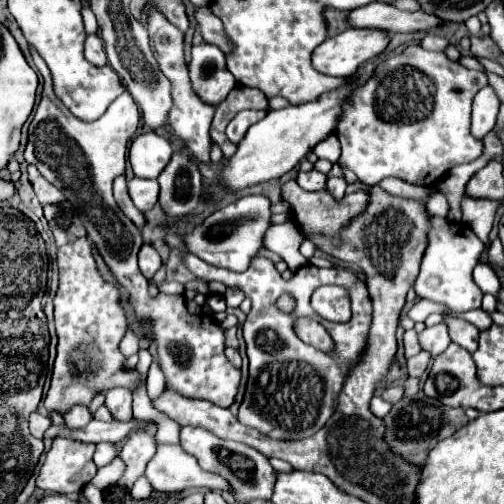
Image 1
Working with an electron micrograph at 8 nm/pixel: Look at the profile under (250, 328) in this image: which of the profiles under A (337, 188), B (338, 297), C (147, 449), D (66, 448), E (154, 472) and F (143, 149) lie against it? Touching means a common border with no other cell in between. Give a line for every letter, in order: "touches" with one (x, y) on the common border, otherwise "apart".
A: apart
B: touches (330, 319)
C: apart
D: apart
E: apart
F: apart

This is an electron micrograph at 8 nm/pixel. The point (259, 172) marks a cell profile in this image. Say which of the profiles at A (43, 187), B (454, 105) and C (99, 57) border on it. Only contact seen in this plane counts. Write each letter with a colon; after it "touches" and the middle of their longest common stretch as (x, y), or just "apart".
A: apart
B: touches (343, 111)
C: apart

